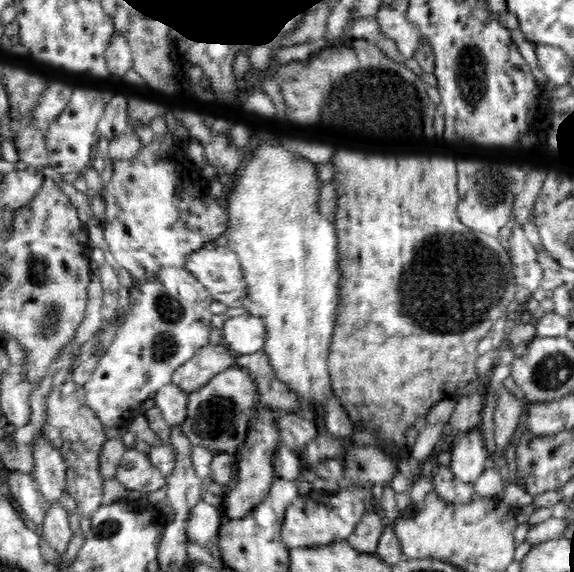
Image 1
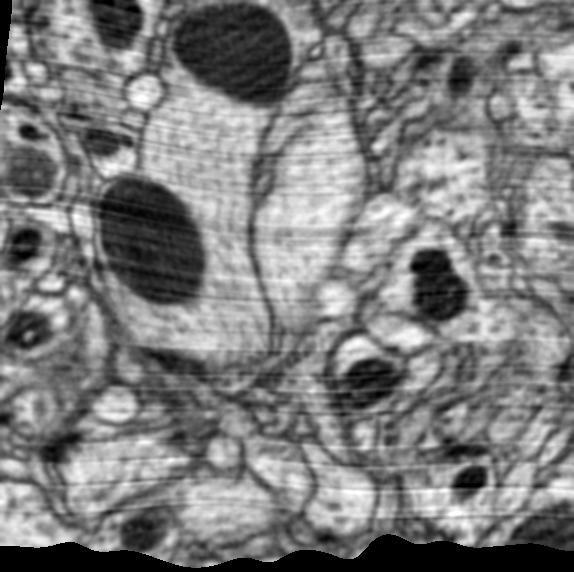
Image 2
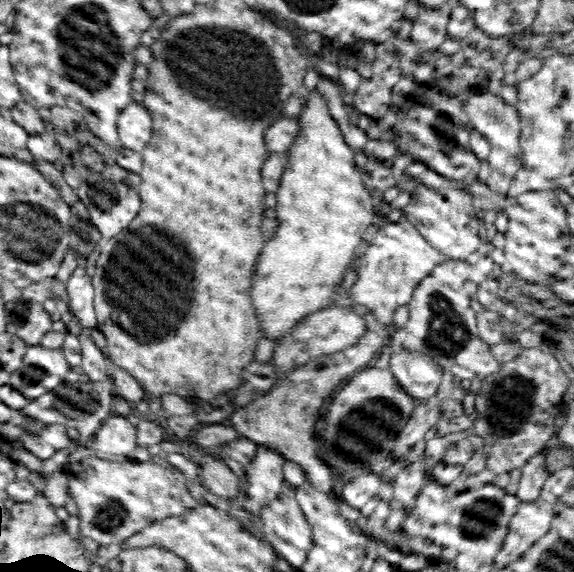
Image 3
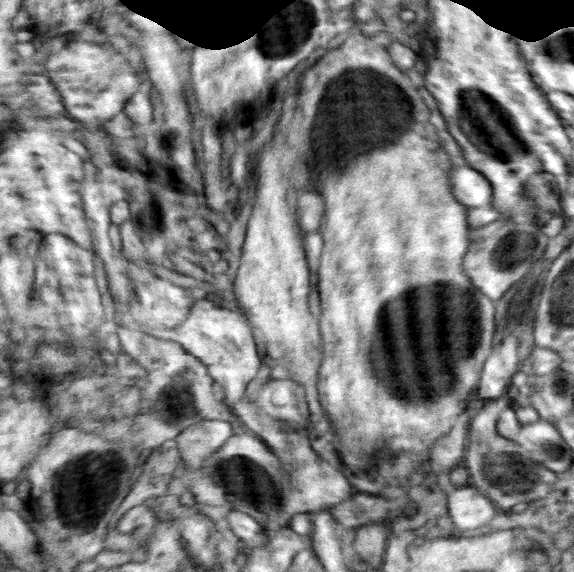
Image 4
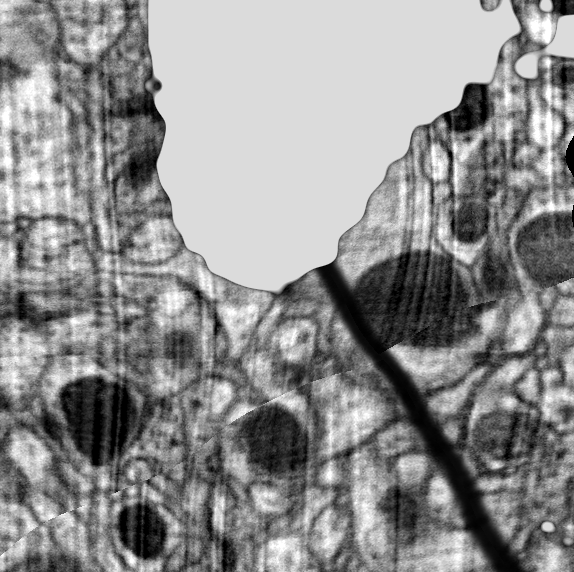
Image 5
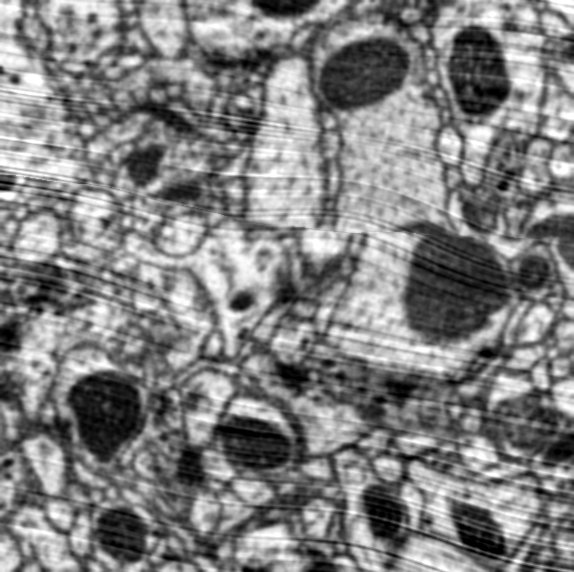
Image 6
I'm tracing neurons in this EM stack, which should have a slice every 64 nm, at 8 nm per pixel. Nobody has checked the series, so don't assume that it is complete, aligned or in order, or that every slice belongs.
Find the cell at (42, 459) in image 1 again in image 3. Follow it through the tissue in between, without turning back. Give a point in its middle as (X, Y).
(533, 476)

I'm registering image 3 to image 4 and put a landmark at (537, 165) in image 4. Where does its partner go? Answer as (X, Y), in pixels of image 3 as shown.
(59, 97)

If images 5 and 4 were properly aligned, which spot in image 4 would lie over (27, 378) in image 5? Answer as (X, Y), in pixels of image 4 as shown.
(19, 460)

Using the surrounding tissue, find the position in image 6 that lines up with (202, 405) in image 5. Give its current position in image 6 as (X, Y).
(199, 395)

